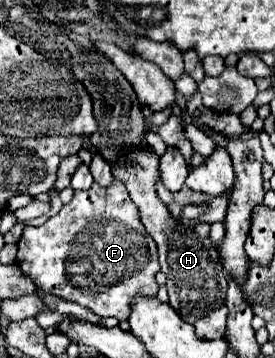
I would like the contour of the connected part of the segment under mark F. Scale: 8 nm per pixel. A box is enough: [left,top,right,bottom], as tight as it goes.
[16,181,160,321]

